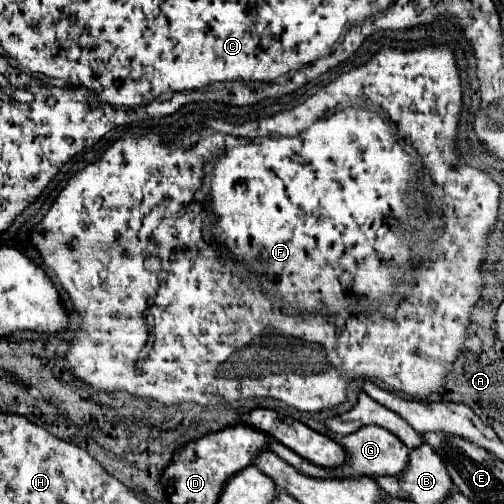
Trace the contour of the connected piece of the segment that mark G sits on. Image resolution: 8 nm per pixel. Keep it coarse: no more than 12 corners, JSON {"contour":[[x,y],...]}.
{"contour":[[368,425],[346,435],[348,463],[322,469],[270,439],[270,449],[314,479],[406,471],[408,447]]}

